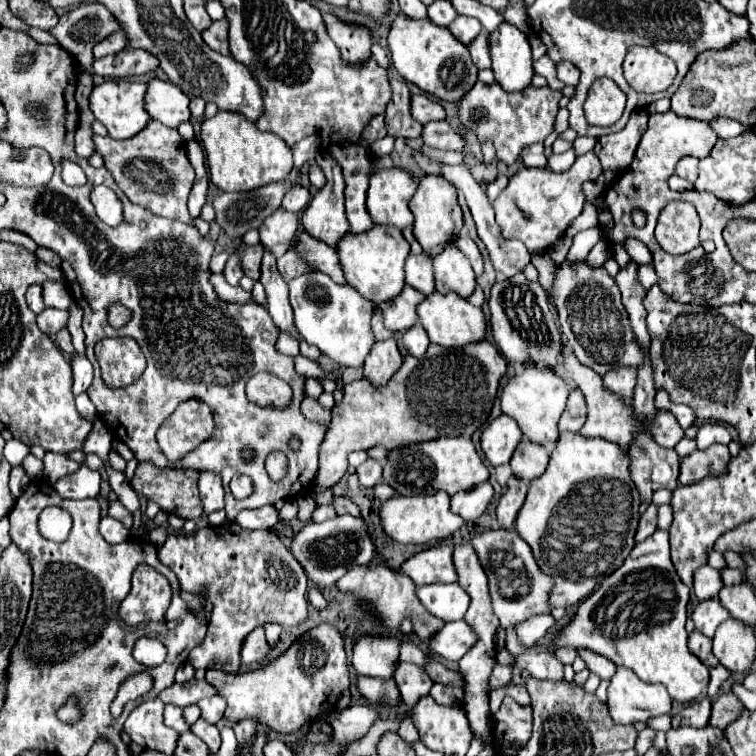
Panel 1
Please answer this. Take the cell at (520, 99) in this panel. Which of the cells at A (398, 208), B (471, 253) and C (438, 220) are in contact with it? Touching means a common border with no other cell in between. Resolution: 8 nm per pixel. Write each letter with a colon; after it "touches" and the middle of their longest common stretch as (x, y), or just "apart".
A: apart
B: apart
C: apart

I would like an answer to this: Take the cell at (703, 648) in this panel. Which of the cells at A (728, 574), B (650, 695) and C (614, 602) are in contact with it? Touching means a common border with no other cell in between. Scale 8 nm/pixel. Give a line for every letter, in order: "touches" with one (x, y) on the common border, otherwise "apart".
A: apart
B: apart
C: touches (695, 655)

